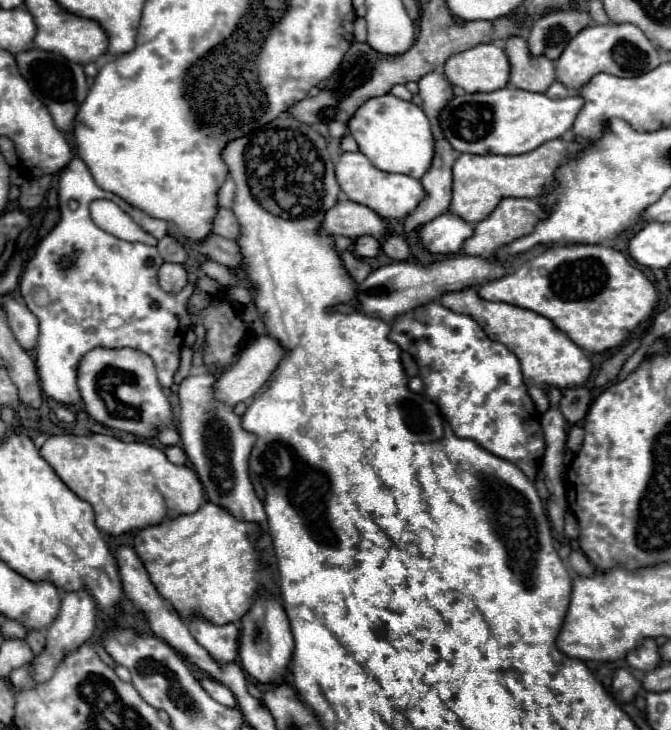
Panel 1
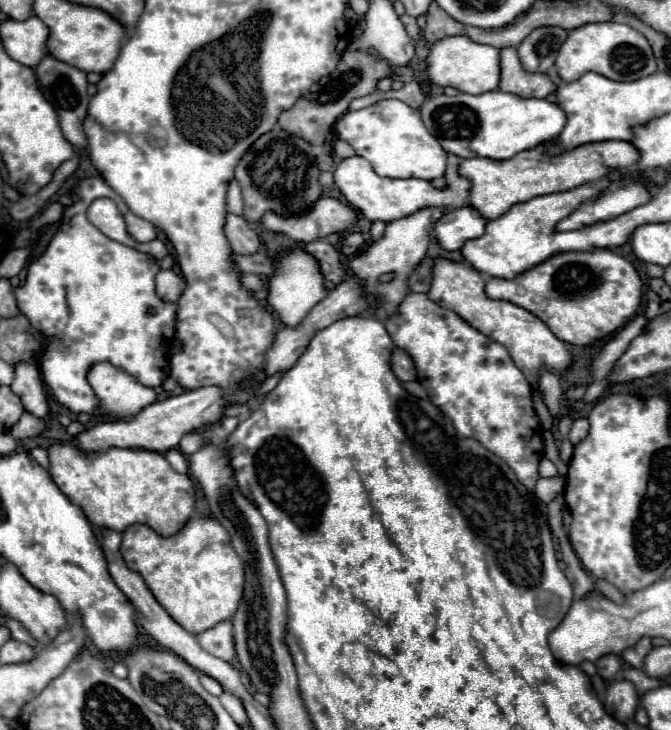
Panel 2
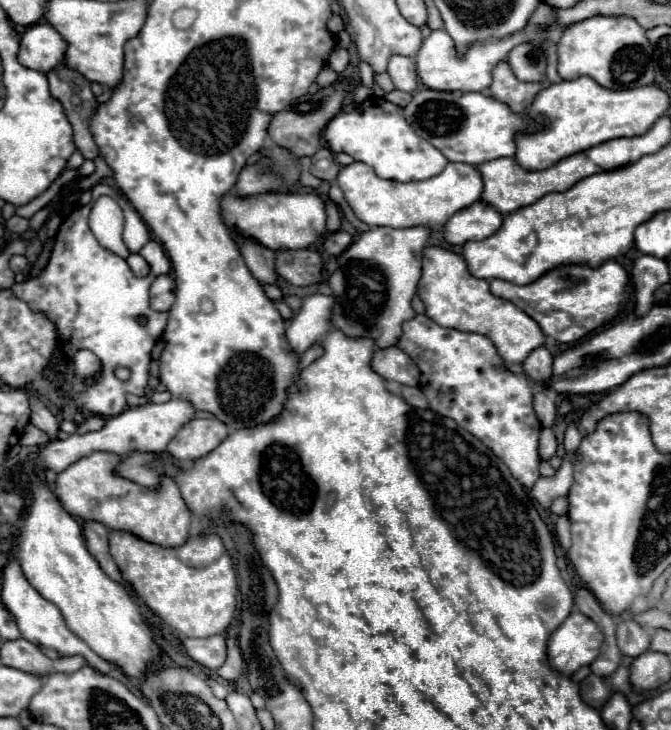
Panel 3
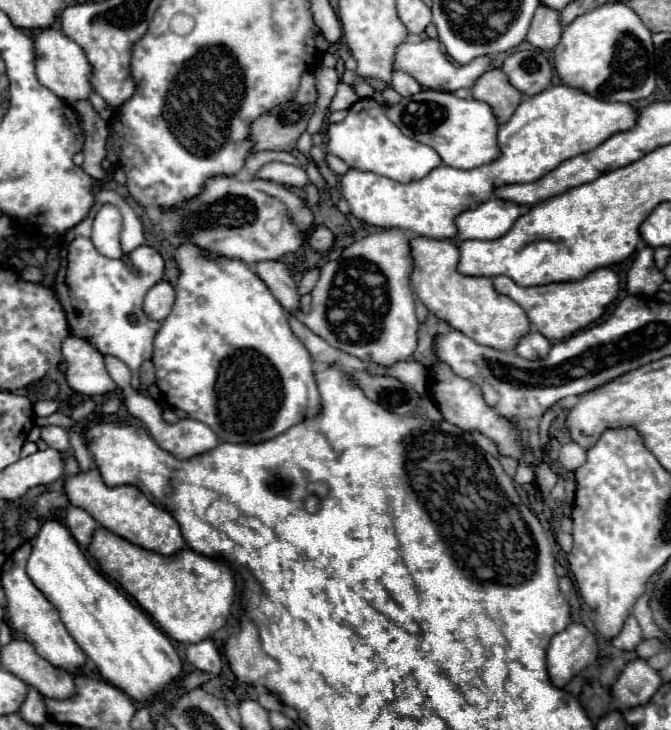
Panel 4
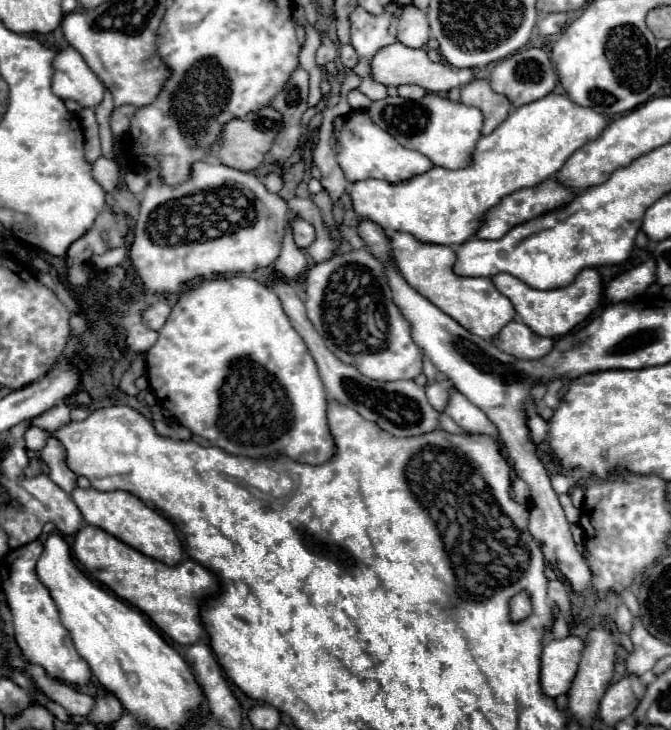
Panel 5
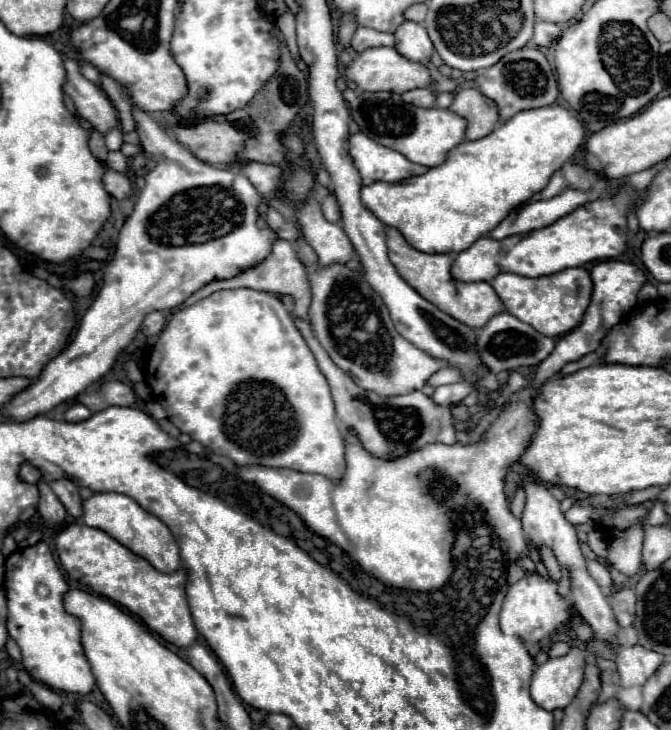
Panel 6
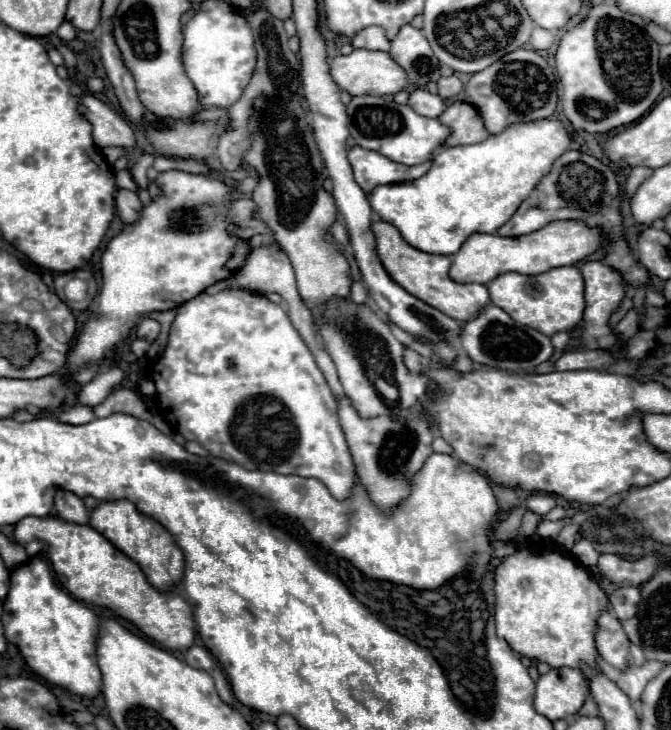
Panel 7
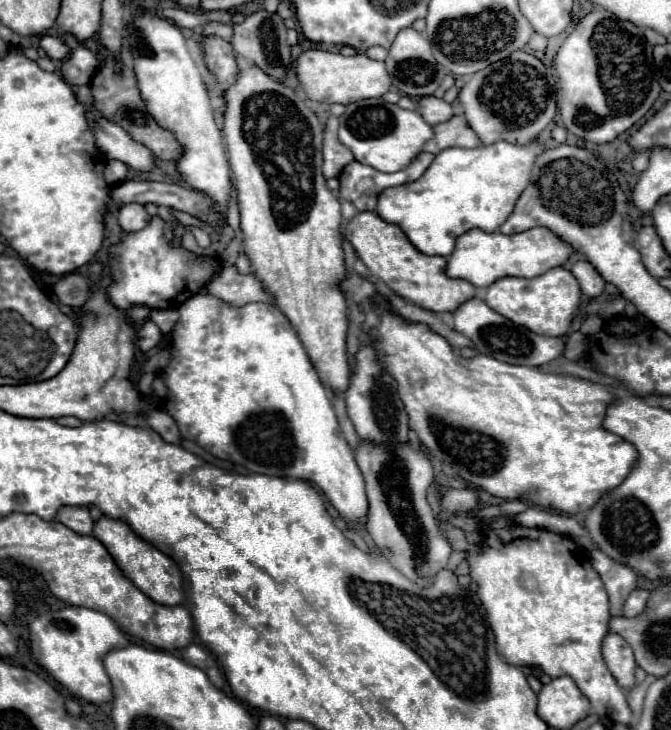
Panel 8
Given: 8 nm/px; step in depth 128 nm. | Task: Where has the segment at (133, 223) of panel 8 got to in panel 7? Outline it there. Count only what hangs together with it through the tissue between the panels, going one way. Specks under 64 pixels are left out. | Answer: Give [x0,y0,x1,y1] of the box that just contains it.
[116,190,142,224]

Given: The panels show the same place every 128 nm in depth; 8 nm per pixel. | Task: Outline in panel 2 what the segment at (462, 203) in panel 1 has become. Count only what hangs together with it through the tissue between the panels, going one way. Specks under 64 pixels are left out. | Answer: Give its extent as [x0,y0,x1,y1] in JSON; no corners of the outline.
[458,140,638,220]

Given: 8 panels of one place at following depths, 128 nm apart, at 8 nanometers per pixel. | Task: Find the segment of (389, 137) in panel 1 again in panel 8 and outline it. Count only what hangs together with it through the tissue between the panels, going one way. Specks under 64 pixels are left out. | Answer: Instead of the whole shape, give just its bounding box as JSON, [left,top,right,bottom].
[340,152,434,210]

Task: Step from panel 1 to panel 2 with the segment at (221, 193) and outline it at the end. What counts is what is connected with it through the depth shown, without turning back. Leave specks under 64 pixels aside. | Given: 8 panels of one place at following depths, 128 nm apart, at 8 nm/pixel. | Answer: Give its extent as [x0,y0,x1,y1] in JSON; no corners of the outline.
[226,180,242,214]

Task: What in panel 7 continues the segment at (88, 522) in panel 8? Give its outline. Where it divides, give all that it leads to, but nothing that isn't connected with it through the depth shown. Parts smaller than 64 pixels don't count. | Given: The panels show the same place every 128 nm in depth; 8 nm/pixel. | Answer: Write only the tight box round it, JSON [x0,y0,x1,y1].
[54,490,88,524]

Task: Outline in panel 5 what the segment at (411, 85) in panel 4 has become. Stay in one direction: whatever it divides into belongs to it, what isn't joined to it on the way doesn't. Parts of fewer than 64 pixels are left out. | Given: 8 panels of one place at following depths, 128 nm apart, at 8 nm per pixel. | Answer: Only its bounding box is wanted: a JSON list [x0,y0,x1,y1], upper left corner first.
[398,86,426,100]

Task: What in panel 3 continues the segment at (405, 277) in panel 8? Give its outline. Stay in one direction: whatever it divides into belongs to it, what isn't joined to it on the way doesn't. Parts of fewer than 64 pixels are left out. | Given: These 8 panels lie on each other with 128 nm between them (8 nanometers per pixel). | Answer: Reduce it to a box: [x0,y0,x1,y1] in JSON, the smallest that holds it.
[418,246,546,366]

